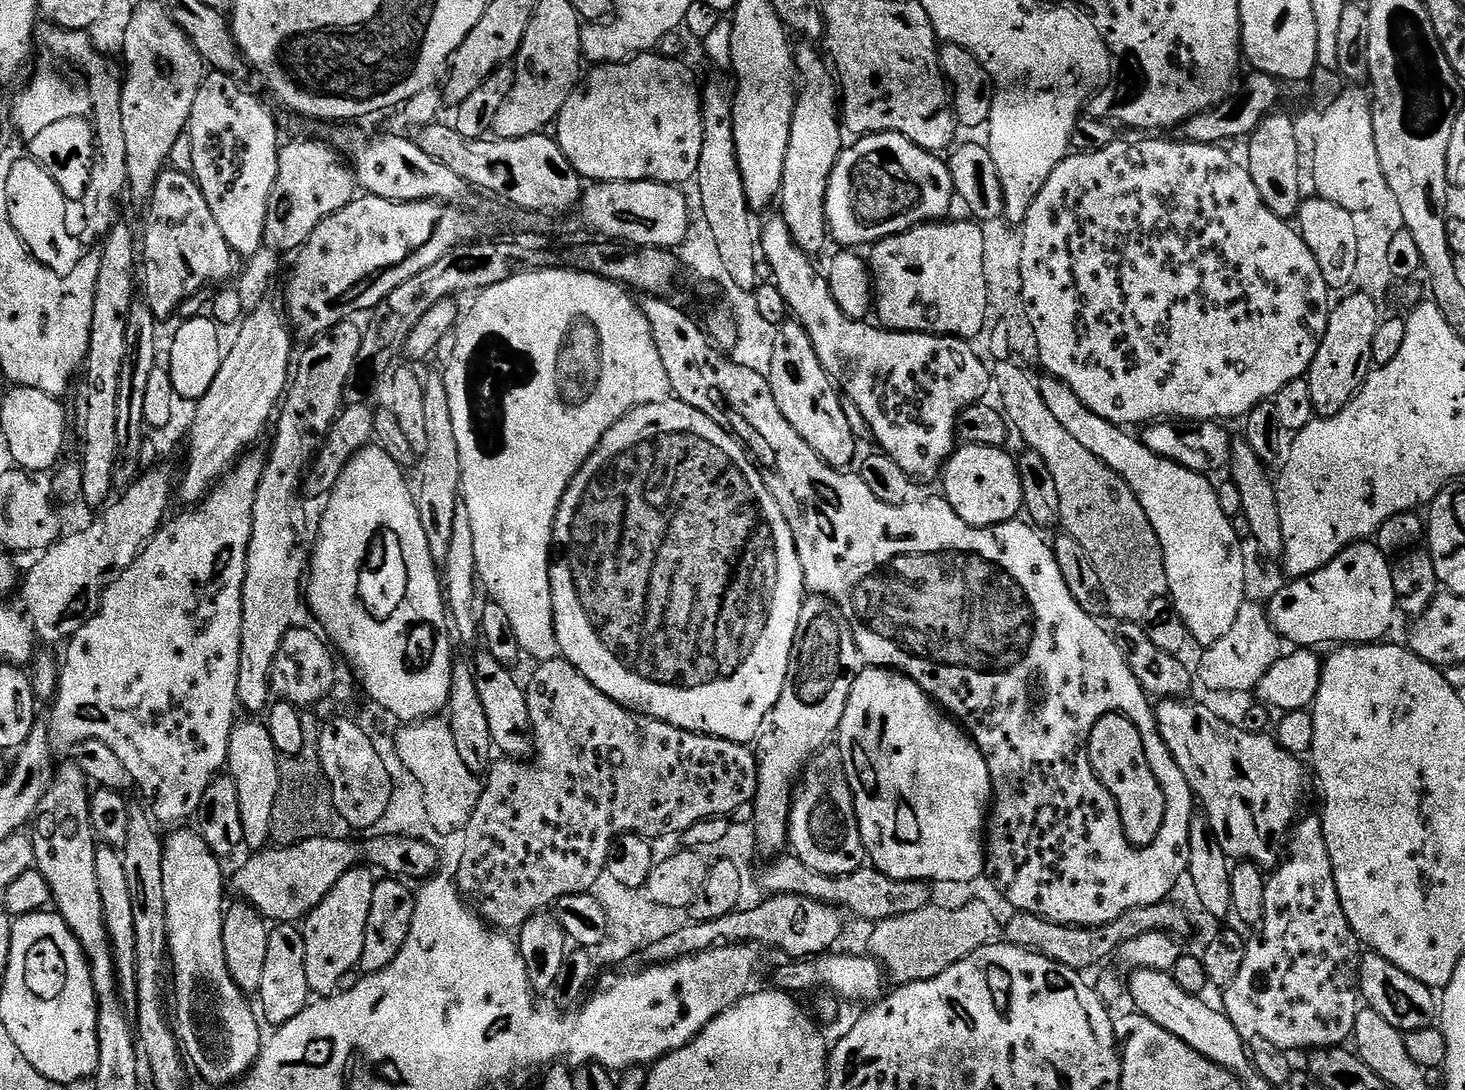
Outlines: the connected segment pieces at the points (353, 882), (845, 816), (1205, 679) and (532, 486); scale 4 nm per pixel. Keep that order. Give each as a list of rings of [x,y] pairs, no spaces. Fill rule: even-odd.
[[[367,867],[352,868],[348,873],[342,875],[342,878],[339,878],[337,884],[322,898],[318,906],[314,906],[312,912],[302,920],[302,931],[304,933],[304,941],[306,942],[306,982],[308,983],[309,993],[315,994],[317,997],[323,998],[333,995],[338,986],[338,978],[341,978],[342,974],[355,969],[359,965],[360,959],[362,958],[362,946],[366,942],[366,922],[370,918],[370,902],[374,902],[374,890],[378,883],[377,877],[374,878],[371,875],[373,873]]]
[[[821,751],[809,760],[795,785],[788,818],[788,843],[810,871],[823,876],[845,876],[865,867],[866,853],[840,753],[828,751]]]
[[[1241,618],[1234,622],[1230,634],[1218,642],[1214,642],[1209,648],[1203,649],[1204,657],[1200,665],[1194,668],[1199,683],[1204,684],[1210,690],[1218,691],[1244,691],[1251,693],[1257,682],[1274,666],[1274,662],[1282,655],[1281,641],[1275,632],[1252,632],[1252,624],[1247,618]]]
[[[542,268],[539,270],[520,270],[515,276],[506,278],[506,282],[498,282],[494,286],[485,288],[483,292],[475,297],[476,300],[472,304],[472,309],[463,313],[462,319],[459,321],[458,327],[455,329],[457,336],[457,345],[454,351],[454,358],[451,359],[448,366],[443,369],[442,375],[445,382],[446,395],[450,402],[450,415],[454,424],[454,439],[458,444],[458,458],[461,459],[461,482],[459,495],[462,497],[462,503],[466,506],[466,510],[470,510],[470,526],[474,529],[474,558],[476,559],[476,575],[479,583],[489,592],[491,603],[502,606],[502,610],[506,613],[506,618],[510,618],[510,626],[514,626],[514,635],[518,637],[518,646],[521,653],[525,657],[533,656],[533,661],[554,660],[560,656],[560,647],[558,646],[558,638],[556,637],[556,627],[554,626],[554,606],[552,605],[552,591],[550,590],[550,574],[548,573],[548,565],[552,555],[552,527],[556,521],[556,511],[562,502],[562,498],[566,494],[568,484],[578,474],[578,470],[590,458],[590,454],[596,448],[596,443],[603,438],[606,430],[610,430],[610,426],[614,426],[614,422],[618,422],[627,412],[633,408],[641,408],[647,404],[657,404],[672,396],[672,387],[670,386],[670,378],[666,378],[666,366],[662,366],[662,358],[658,354],[658,346],[654,346],[654,334],[650,330],[650,322],[646,318],[643,307],[639,303],[635,304],[628,296],[616,296],[618,292],[617,285],[612,281],[604,279],[603,276],[596,276],[593,272],[582,272],[579,270],[569,270],[566,268]]]

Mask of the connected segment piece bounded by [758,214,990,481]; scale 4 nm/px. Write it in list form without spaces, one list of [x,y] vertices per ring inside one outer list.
[[[779,214],[772,215],[767,217],[769,220],[765,222],[764,229],[759,229],[758,248],[762,253],[763,263],[768,263],[768,268],[772,271],[773,277],[771,276],[771,279],[782,294],[789,313],[794,317],[795,323],[802,325],[806,330],[810,342],[818,354],[818,362],[822,362],[826,374],[832,379],[832,383],[836,385],[837,389],[846,397],[847,403],[851,405],[851,407],[853,404],[853,406],[860,411],[860,416],[868,423],[868,428],[872,431],[873,438],[880,443],[879,451],[883,453],[883,455],[889,456],[894,462],[898,462],[898,466],[902,466],[902,470],[913,481],[932,480],[935,476],[937,479],[937,477],[943,473],[944,464],[958,447],[956,424],[959,422],[959,416],[972,404],[983,401],[986,397],[984,395],[990,392],[989,365],[984,365],[983,362],[976,357],[976,352],[972,349],[973,345],[969,343],[969,341],[961,340],[958,336],[931,336],[928,332],[893,332],[883,326],[877,326],[875,323],[872,325],[872,322],[852,320],[846,314],[842,314],[842,310],[838,310],[838,302],[834,302],[834,298],[830,294],[830,286],[828,285],[827,279],[822,275],[821,269],[819,272],[819,270],[812,265],[815,264],[813,257],[809,256],[807,252],[801,251],[800,247],[796,245],[783,216]]]

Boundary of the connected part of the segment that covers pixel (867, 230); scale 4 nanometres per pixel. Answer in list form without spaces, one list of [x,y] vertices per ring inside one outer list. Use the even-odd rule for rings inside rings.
[[[897,132],[857,139],[841,151],[826,186],[826,218],[833,241],[848,250],[897,236],[919,224],[940,222],[954,204],[952,175],[937,153],[928,152]]]

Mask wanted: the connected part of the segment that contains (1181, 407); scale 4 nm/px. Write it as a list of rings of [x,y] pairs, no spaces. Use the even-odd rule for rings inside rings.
[[[1144,140],[1132,149],[1123,142],[1114,143],[1112,172],[1110,146],[1098,150],[1098,154],[1082,152],[1065,156],[1039,190],[1019,229],[1022,242],[1020,303],[1022,313],[1032,327],[1043,371],[1068,384],[1094,414],[1121,426],[1147,426],[1169,418],[1197,422],[1212,420],[1215,416],[1220,422],[1239,421],[1247,417],[1257,404],[1271,401],[1282,386],[1307,373],[1328,325],[1330,289],[1322,278],[1322,270],[1318,270],[1314,254],[1310,254],[1310,246],[1306,246],[1299,231],[1289,221],[1278,218],[1264,205],[1247,167],[1243,163],[1235,164],[1223,152],[1223,147],[1177,140]]]

